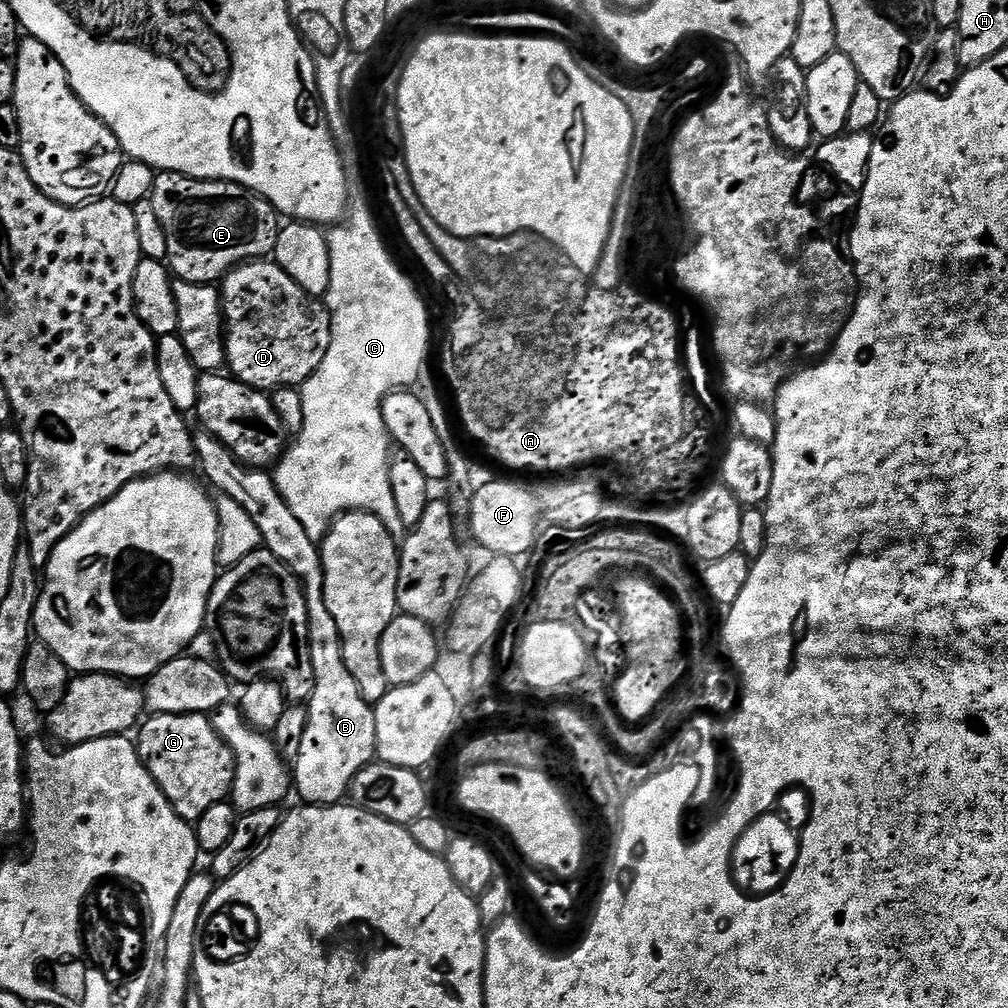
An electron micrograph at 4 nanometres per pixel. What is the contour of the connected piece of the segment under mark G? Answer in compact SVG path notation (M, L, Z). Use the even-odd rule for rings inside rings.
M199 712L177 716L152 714L139 725L139 732L140 740L137 739L135 745L140 761L183 820L200 820L210 806L223 804L231 797L236 759L230 746L226 746L224 739L212 728L207 715Z

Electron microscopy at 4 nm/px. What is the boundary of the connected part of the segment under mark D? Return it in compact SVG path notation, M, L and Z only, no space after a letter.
M261 258L251 262L245 262L232 269L222 281L222 324L226 329L224 332L224 354L227 367L231 375L241 380L246 386L258 388L261 392L268 394L277 388L296 388L302 385L314 375L318 366L322 366L322 358L326 358L326 350L330 350L330 338L332 337L332 319L327 307L319 299L307 296L294 280L271 259Z

